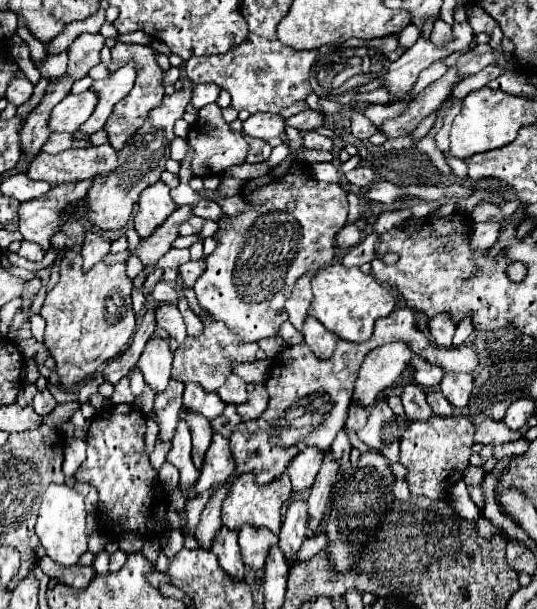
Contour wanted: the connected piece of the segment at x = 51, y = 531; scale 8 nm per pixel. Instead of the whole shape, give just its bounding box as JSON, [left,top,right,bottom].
[35,484,87,566]

